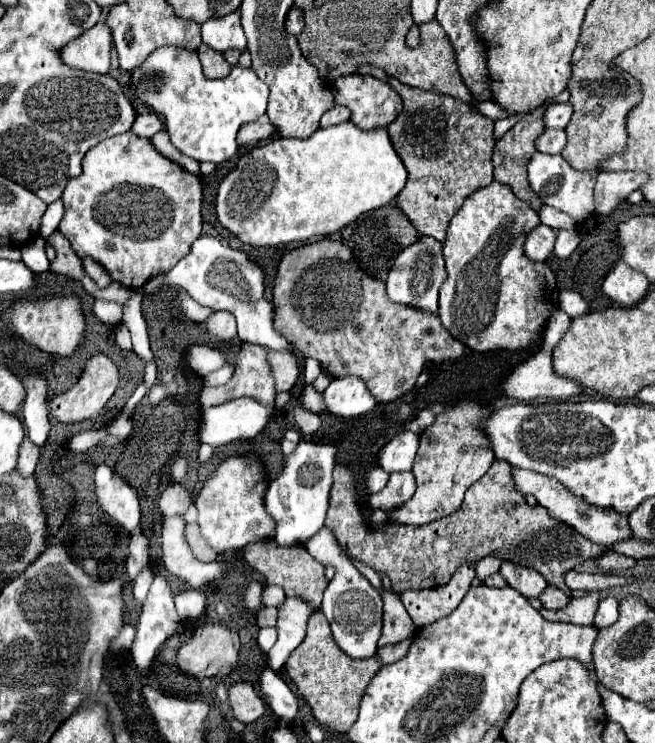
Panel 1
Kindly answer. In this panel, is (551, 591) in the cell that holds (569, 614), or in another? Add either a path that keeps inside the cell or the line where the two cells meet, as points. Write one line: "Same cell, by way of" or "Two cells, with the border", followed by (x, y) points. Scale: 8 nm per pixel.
Two cells, with the border (543, 607), (547, 608), (548, 610), (559, 610), (565, 608), (568, 605), (568, 602), (570, 602), (571, 598)

